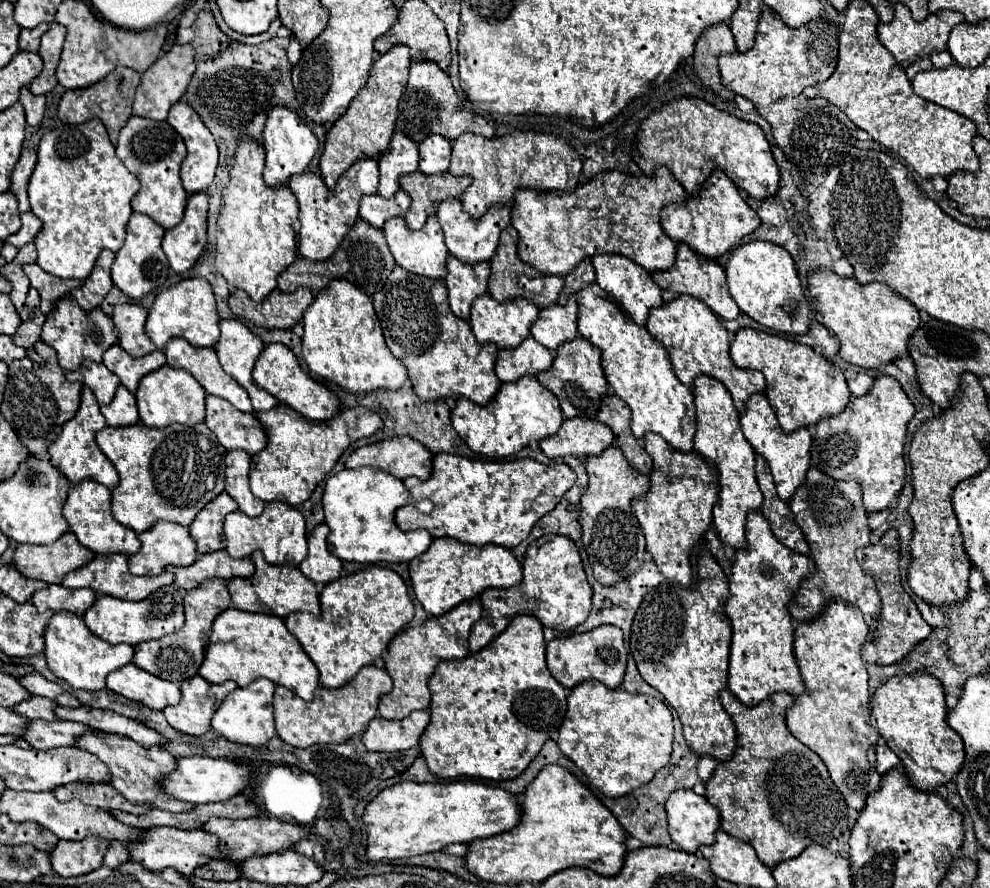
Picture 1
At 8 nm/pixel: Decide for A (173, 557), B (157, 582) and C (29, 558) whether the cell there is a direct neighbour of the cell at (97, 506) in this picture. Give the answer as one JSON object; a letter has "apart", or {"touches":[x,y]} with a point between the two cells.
{"A":{"touches":[140,545]},"B":{"touches":[112,553]},"C":{"touches":[81,543]}}

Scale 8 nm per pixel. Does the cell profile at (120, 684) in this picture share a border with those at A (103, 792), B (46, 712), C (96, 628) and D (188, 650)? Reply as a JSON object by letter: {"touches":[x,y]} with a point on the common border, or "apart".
{"A":"apart","B":"apart","C":"apart","D":{"touches":[153,674]}}

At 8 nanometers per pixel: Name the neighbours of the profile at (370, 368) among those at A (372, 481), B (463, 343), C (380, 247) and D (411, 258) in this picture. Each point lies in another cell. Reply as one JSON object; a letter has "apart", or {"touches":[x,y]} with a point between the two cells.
{"A":"apart","B":{"touches":[385,340]},"C":{"touches":[347,281]},"D":"apart"}

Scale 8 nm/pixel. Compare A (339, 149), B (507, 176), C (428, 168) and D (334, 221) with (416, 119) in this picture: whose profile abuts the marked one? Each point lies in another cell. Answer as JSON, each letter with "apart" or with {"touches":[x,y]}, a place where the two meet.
{"A":{"touches":[401,95]},"B":{"touches":[473,133]},"C":{"touches":[435,133]},"D":"apart"}

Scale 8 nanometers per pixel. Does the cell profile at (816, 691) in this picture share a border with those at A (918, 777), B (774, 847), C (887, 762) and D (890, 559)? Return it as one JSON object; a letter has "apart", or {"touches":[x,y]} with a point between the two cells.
{"A":{"touches":[871,716]},"B":{"touches":[815,753]},"C":{"touches":[876,758]},"D":{"touches":[862,649]}}

